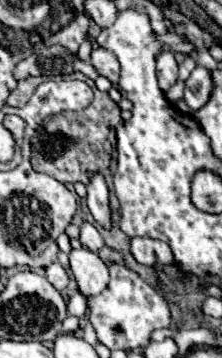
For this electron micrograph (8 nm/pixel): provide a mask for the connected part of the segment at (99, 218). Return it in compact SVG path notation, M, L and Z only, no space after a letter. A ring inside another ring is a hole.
M96 173L94 177L90 177L86 201L88 201L88 207L90 207L90 213L92 213L94 221L98 225L102 225L104 229L110 229L112 227L112 219L110 219L108 185L104 183L104 177L100 173Z

